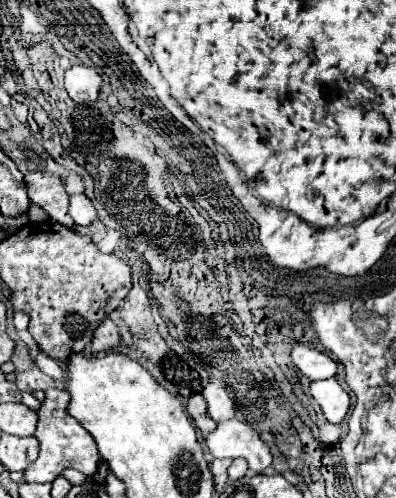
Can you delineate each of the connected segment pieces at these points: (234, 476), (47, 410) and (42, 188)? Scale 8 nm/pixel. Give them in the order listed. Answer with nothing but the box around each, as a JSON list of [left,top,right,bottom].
[[228,460,248,482],[24,388,102,482],[24,172,72,222]]

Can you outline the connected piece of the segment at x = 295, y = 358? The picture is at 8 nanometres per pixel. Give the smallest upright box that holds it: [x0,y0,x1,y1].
[290,344,336,380]

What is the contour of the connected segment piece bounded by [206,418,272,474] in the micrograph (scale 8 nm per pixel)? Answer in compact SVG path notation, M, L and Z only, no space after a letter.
M236 418L220 422L218 428L206 436L208 450L214 458L244 458L250 468L262 474L272 464L268 444L264 444L258 432Z

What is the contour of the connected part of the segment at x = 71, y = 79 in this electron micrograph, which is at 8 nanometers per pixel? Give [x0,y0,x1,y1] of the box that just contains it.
[66,66,102,104]

